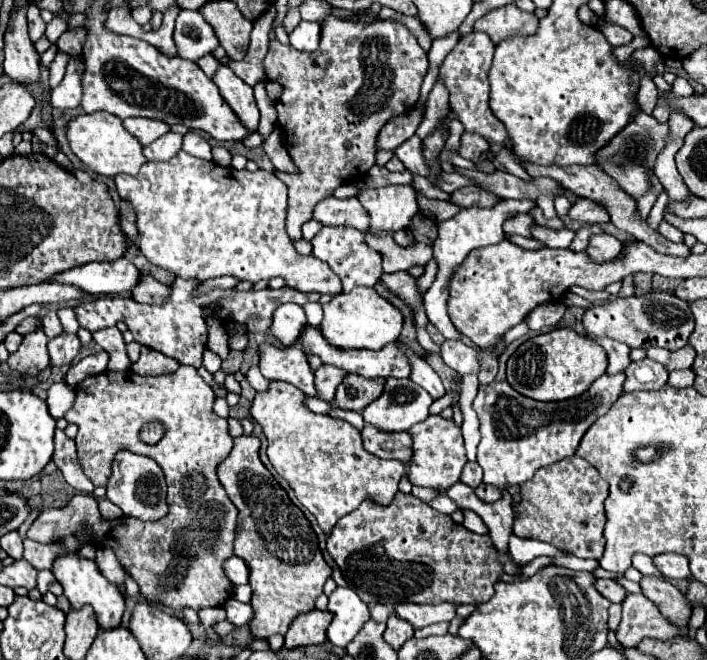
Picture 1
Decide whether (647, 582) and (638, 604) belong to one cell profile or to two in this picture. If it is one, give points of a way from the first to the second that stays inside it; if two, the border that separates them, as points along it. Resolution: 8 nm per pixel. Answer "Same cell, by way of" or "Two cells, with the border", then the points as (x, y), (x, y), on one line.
Two cells, with the border (641, 592), (648, 599), (654, 601), (655, 606), (658, 606), (659, 612), (662, 612), (663, 616), (673, 624)

